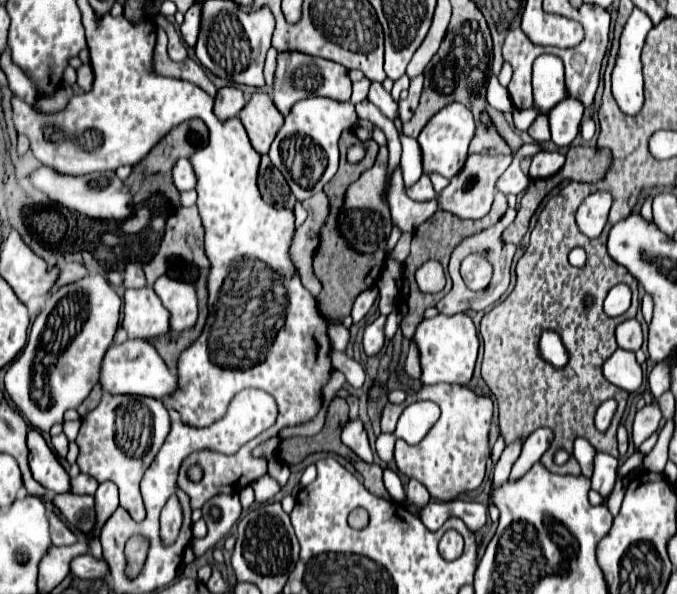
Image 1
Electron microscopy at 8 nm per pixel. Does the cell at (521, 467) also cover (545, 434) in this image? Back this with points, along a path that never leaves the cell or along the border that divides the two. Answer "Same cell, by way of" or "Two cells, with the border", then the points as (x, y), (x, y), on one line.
Same cell, by way of (539, 448)

